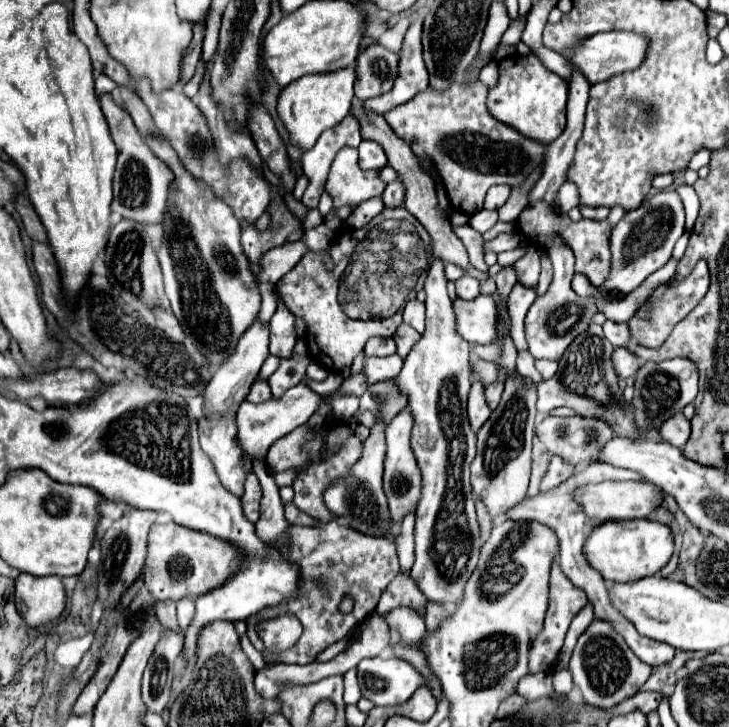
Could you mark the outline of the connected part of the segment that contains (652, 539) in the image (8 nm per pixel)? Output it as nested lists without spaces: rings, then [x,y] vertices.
[[[628,519],[628,521],[606,521],[592,529],[588,535],[582,555],[592,569],[596,569],[606,581],[632,583],[646,575],[658,573],[674,551],[674,537],[670,527],[648,521],[648,519]]]

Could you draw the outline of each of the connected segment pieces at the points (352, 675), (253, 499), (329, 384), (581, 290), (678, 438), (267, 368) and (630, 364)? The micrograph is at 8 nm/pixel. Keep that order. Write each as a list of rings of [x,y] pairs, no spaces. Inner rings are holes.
[[[352,669],[352,671],[344,673],[344,701],[348,705],[352,705],[352,703],[356,705],[358,699],[360,699],[360,687],[356,683],[356,669]]]
[[[254,473],[248,475],[246,479],[246,493],[242,497],[242,511],[244,511],[244,517],[250,519],[250,523],[256,523],[258,521],[258,507],[260,507],[260,483],[256,479]]]
[[[330,373],[329,376],[322,382],[312,381],[312,379],[304,379],[306,383],[313,391],[320,395],[326,395],[336,391],[344,381],[341,373]]]
[[[574,275],[574,279],[572,279],[572,289],[574,289],[580,297],[598,295],[598,289],[594,289],[594,285],[592,285],[584,275]]]
[[[678,411],[670,419],[666,419],[666,423],[662,423],[660,431],[662,431],[664,441],[682,449],[690,437],[690,421],[684,417],[682,411]]]
[[[268,355],[268,359],[264,361],[264,365],[262,365],[260,373],[258,373],[258,379],[268,379],[268,377],[278,369],[278,363],[280,363],[280,359],[278,359],[278,357]]]
[[[616,349],[612,361],[614,361],[616,373],[618,373],[620,377],[632,377],[632,375],[636,375],[636,371],[638,371],[638,369],[642,367],[642,363],[644,363],[640,357],[632,355],[628,349]]]

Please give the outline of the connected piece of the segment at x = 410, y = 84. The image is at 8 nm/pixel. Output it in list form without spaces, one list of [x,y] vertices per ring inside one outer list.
[[[422,17],[412,23],[404,35],[404,43],[400,49],[398,61],[398,77],[394,87],[374,99],[364,101],[364,107],[370,111],[378,111],[380,115],[410,101],[416,93],[422,91]]]

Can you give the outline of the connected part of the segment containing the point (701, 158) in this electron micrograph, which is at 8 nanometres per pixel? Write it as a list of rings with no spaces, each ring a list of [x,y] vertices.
[[[702,149],[697,152],[689,163],[689,168],[698,171],[702,166],[708,165],[710,163],[710,151],[707,149]]]

